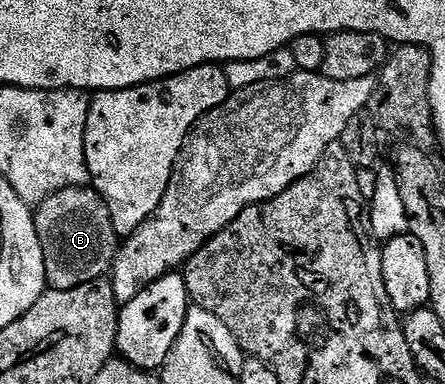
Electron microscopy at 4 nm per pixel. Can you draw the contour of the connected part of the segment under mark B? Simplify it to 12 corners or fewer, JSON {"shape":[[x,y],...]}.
{"shape":[[96,188],[36,205],[50,289],[100,280],[119,234]]}

